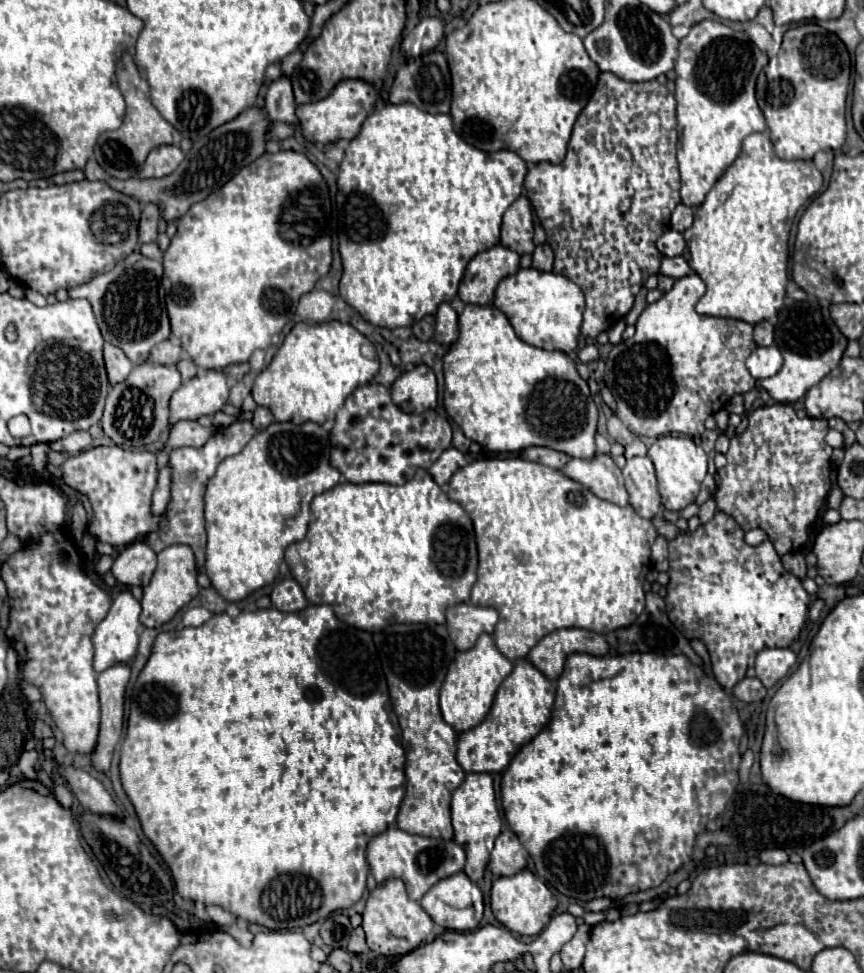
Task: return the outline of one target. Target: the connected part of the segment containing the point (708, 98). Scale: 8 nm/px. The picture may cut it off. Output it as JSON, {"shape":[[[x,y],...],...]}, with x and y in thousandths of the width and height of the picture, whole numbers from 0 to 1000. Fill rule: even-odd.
{"shape":[[[814,21],[800,29],[800,33],[786,45],[786,60],[781,64],[784,74],[784,127],[786,150],[784,164],[788,177],[788,206],[793,212],[807,214],[825,189],[839,179],[839,175],[855,162],[860,144],[872,136],[885,136],[885,119],[874,101],[874,84],[878,74],[888,68],[888,55],[881,53],[862,33],[846,31],[844,27],[825,21]]]}

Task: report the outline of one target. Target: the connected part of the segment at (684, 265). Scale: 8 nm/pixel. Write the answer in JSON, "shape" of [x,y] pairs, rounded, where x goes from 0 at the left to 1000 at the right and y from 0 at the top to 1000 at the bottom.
{"shape":[[[781,263],[781,265],[767,265],[765,269],[765,282],[770,284],[777,284],[777,286],[791,286],[791,284],[797,284],[802,282],[797,269],[791,265],[791,263]]]}

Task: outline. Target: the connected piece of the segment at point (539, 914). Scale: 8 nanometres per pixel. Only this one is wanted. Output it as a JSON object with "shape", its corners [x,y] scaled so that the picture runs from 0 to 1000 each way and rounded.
{"shape":[[[603,894],[596,900],[575,902],[568,913],[568,935],[573,943],[591,958],[598,958],[603,962],[622,962],[638,946],[645,931],[645,923],[638,919],[638,915],[631,911],[626,902],[622,902],[612,894]]]}

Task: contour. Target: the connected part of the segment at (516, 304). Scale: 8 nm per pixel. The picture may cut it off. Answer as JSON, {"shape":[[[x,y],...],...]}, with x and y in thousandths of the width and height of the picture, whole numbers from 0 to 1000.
{"shape":[[[603,275],[598,282],[580,288],[571,314],[584,321],[598,345],[615,356],[647,362],[663,362],[670,356],[677,304],[672,296],[656,284],[626,280],[619,275]]]}

